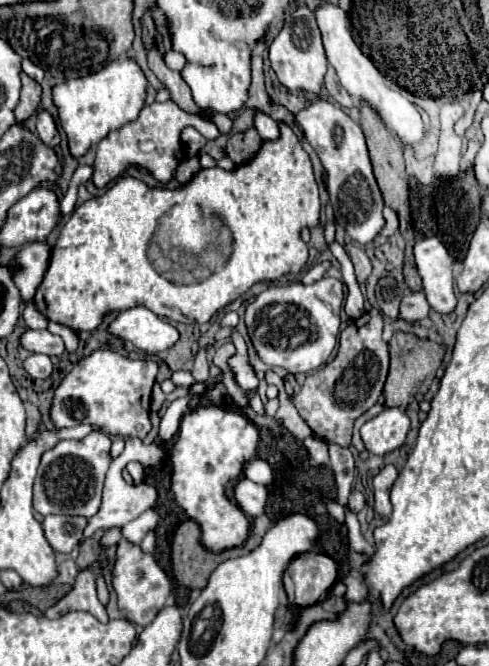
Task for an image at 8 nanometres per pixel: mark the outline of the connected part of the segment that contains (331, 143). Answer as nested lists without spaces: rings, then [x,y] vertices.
[[[315,100],[309,106],[305,106],[301,112],[297,112],[297,122],[303,128],[307,142],[317,152],[325,172],[327,172],[327,188],[329,188],[329,202],[335,212],[335,220],[339,226],[345,228],[345,232],[357,240],[359,244],[371,242],[379,230],[383,228],[385,220],[381,216],[383,210],[383,198],[377,188],[377,182],[373,178],[365,136],[361,126],[351,120],[339,104],[333,104],[329,100]]]

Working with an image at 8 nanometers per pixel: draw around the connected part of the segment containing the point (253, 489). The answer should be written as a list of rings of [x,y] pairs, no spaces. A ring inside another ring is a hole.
[[[239,478],[233,488],[235,500],[239,508],[249,514],[249,516],[259,516],[265,512],[265,502],[267,502],[267,488],[261,484],[255,484],[247,478]]]

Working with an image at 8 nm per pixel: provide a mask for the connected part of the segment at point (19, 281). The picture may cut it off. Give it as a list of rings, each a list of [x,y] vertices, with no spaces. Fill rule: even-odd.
[[[33,242],[27,248],[23,248],[13,262],[19,266],[19,272],[15,274],[15,284],[21,290],[23,300],[31,300],[35,296],[35,290],[39,288],[47,266],[49,266],[49,246],[47,242]]]

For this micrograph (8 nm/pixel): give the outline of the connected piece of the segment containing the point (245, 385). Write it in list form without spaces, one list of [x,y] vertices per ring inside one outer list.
[[[233,332],[231,334],[231,340],[237,348],[237,352],[229,358],[229,368],[233,372],[233,378],[235,378],[235,384],[243,390],[251,390],[251,388],[257,388],[259,384],[259,378],[255,374],[255,368],[251,366],[249,362],[249,354],[247,354],[247,344],[245,340],[241,338],[239,332]]]

